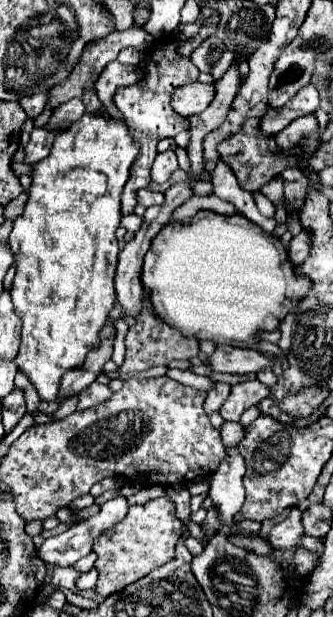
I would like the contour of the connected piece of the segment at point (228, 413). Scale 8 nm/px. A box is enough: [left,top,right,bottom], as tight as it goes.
[220,380,270,422]

